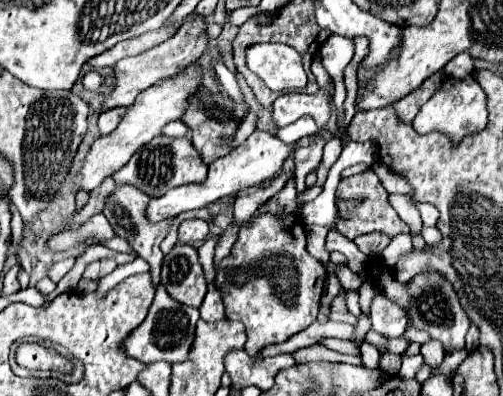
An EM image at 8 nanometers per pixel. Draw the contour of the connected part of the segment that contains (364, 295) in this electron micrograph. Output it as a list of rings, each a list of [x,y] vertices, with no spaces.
[[[365,282],[358,290],[358,293],[359,293],[360,308],[363,311],[363,313],[369,315],[370,314],[369,308],[368,309],[363,308],[370,307],[371,305],[372,299],[374,298],[373,285],[368,282]]]

